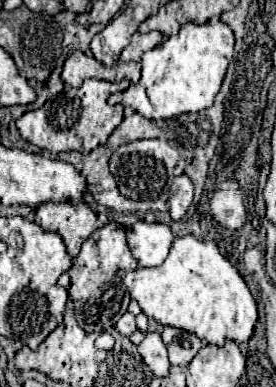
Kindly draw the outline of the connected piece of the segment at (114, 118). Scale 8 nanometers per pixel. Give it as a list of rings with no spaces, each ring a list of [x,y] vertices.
[[[85,80],[79,88],[67,88],[59,96],[47,100],[39,110],[25,112],[17,118],[17,128],[23,140],[33,146],[39,146],[49,152],[91,152],[97,146],[105,144],[111,132],[123,120],[123,106],[109,106],[107,98],[111,96],[111,82],[105,80]]]

